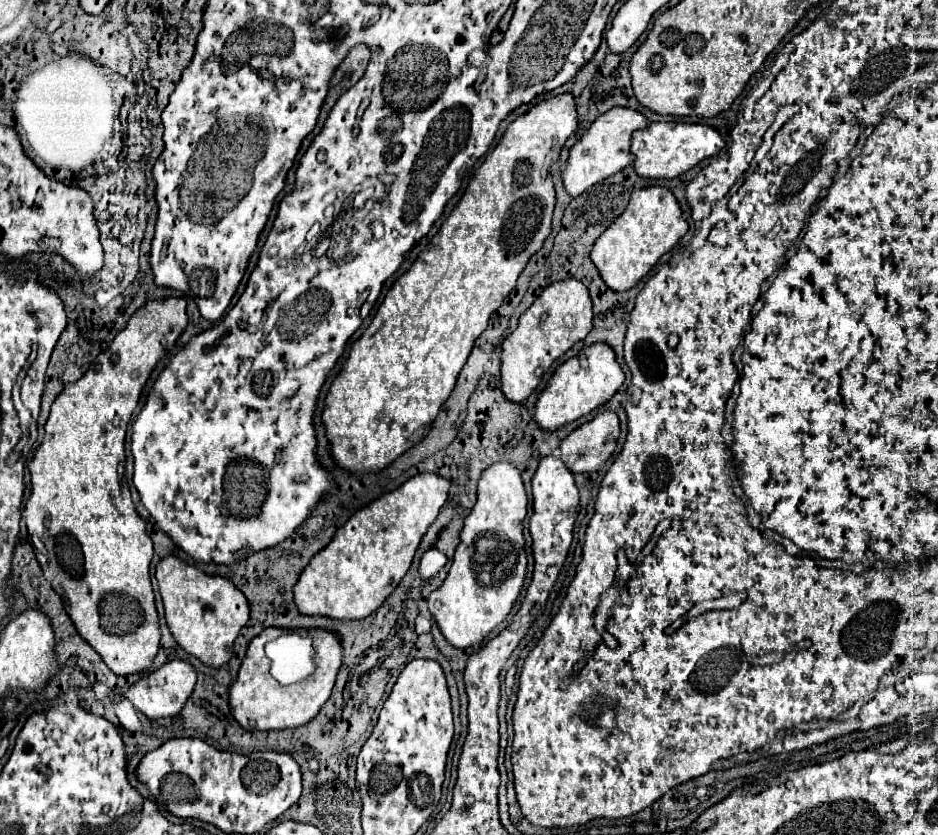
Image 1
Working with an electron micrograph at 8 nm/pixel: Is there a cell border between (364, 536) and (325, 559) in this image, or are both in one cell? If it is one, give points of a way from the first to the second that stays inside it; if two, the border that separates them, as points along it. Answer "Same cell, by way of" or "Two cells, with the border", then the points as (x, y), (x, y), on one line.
Same cell, by way of (344, 543)

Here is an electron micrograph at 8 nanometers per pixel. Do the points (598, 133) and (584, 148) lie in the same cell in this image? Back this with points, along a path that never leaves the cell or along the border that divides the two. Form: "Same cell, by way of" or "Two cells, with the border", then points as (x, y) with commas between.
Same cell, by way of (591, 141)

